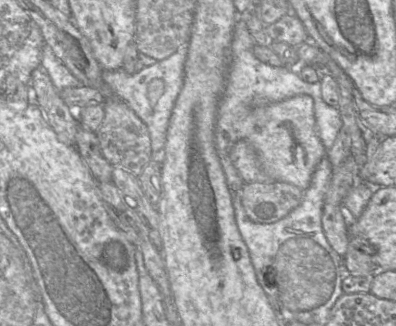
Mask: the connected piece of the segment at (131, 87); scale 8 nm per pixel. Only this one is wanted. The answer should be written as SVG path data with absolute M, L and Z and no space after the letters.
M181 47L170 57L145 66L133 74L127 73L123 68L102 70L102 78L115 96L122 99L146 125L154 153L163 150L165 146L170 116L183 86L186 55L187 48Z

